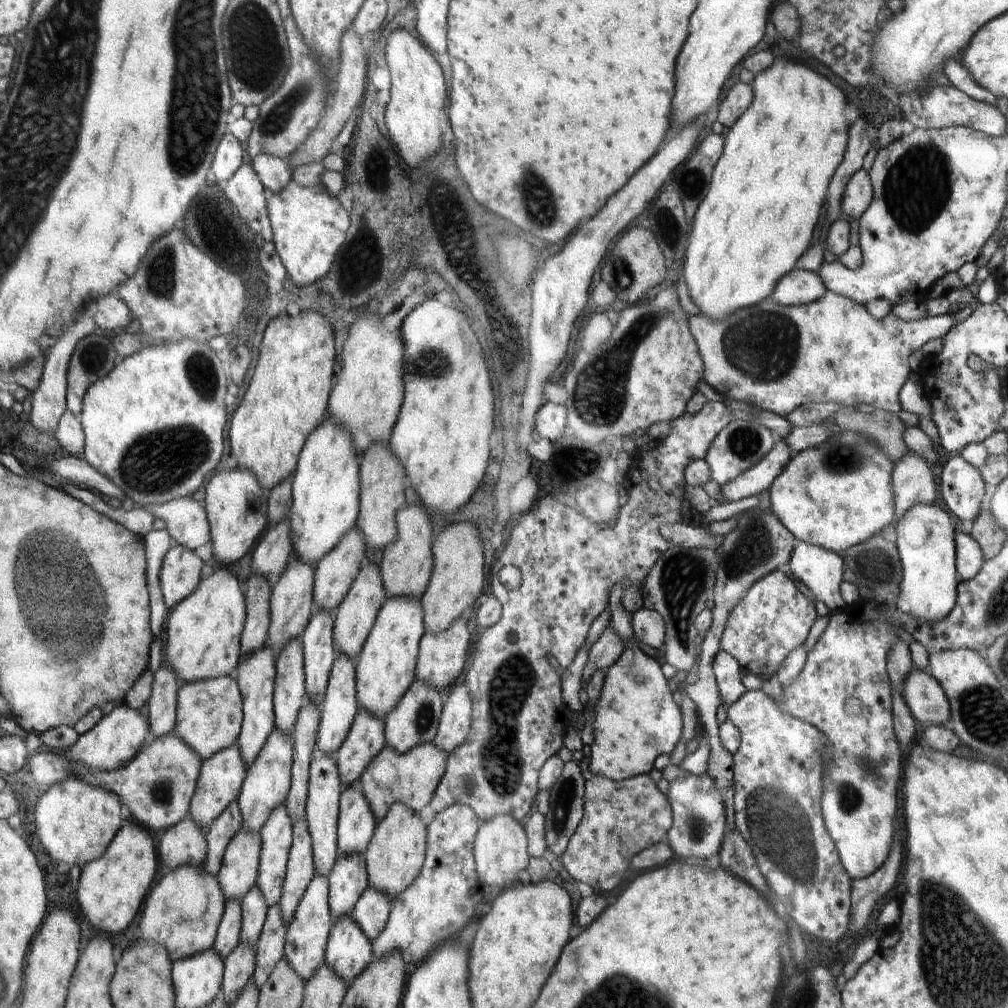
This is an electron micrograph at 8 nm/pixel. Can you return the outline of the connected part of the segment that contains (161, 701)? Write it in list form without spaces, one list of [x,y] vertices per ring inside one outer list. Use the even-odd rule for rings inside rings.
[[[161,667],[154,674],[152,694],[148,701],[147,723],[153,738],[170,735],[176,726],[179,682],[173,670]]]

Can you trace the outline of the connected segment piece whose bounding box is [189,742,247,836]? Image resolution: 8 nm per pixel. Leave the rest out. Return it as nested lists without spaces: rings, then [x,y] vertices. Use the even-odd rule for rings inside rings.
[[[238,742],[236,745],[231,746],[230,749],[224,749],[220,753],[216,753],[214,757],[202,762],[198,788],[191,800],[189,816],[204,830],[204,836],[210,830],[210,826],[220,818],[229,806],[237,802],[239,794],[242,792],[247,770],[244,768],[243,756],[239,753],[237,746]]]

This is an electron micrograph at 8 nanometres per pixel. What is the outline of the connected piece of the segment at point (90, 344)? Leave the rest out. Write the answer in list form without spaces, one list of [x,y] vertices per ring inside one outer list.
[[[88,335],[80,340],[72,353],[67,368],[67,410],[80,418],[83,412],[83,398],[90,386],[115,368],[115,348],[108,335]]]

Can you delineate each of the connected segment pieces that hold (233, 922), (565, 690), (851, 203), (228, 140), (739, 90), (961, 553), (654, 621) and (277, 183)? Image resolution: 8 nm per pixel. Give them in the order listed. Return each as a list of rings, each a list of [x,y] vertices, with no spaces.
[[[226,901],[226,912],[215,938],[214,952],[224,959],[239,945],[242,915],[241,901]]]
[[[583,644],[576,653],[572,664],[559,672],[562,698],[565,704],[570,708],[570,711],[583,712],[586,708],[586,706],[580,703],[578,692],[582,684],[582,671],[587,663],[588,657],[587,646]]]
[[[863,168],[857,170],[845,184],[841,195],[841,214],[848,214],[858,220],[872,202],[873,186],[868,172]]]
[[[227,134],[219,142],[216,149],[215,161],[212,162],[212,175],[217,182],[224,184],[242,166],[242,148],[240,141],[232,134]]]
[[[742,81],[736,82],[722,101],[717,120],[722,126],[730,128],[740,118],[740,114],[748,110],[750,104],[752,104],[752,87]]]
[[[963,529],[955,534],[955,547],[955,563],[960,581],[972,580],[985,561],[977,540]]]
[[[642,607],[629,618],[636,642],[647,644],[660,651],[665,637],[665,624],[658,612]]]
[[[260,155],[253,158],[252,166],[267,194],[282,192],[291,181],[292,170],[288,159]]]

